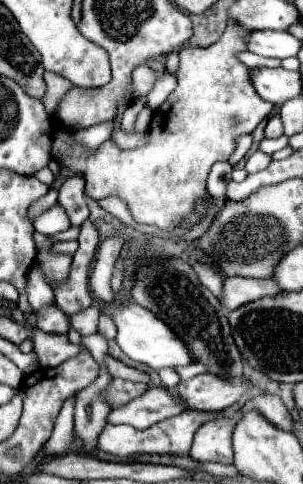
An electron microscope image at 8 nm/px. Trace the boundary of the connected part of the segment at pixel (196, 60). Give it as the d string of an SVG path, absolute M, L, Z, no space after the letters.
M229 21L225 33L217 43L205 49L183 47L179 51L179 69L177 69L177 87L167 97L167 101L153 113L151 121L151 139L147 145L137 149L119 149L113 141L105 141L97 151L87 151L83 147L75 147L73 155L59 161L71 173L81 173L85 177L85 191L93 199L105 199L109 195L119 195L127 201L133 219L137 223L157 225L159 229L167 229L175 235L183 235L183 229L177 229L175 223L183 219L195 205L203 193L207 195L205 181L213 163L227 161L235 149L235 139L243 133L251 133L273 109L271 103L263 101L249 81L249 67L237 59L239 51L247 51L243 45L243 37L251 33L243 29L243 25L235 25Z

